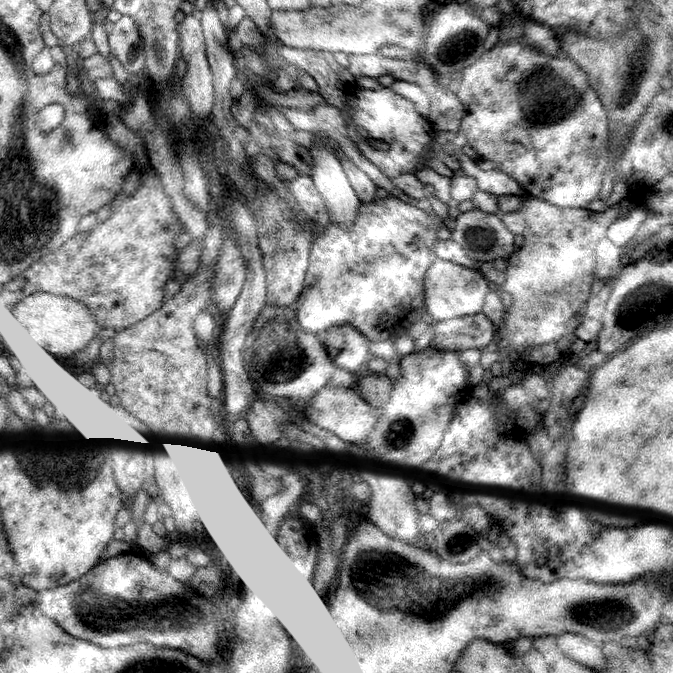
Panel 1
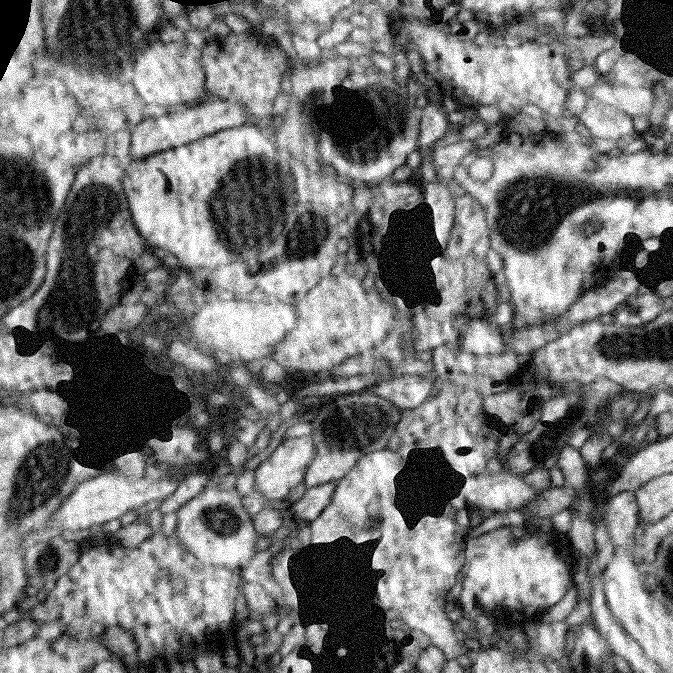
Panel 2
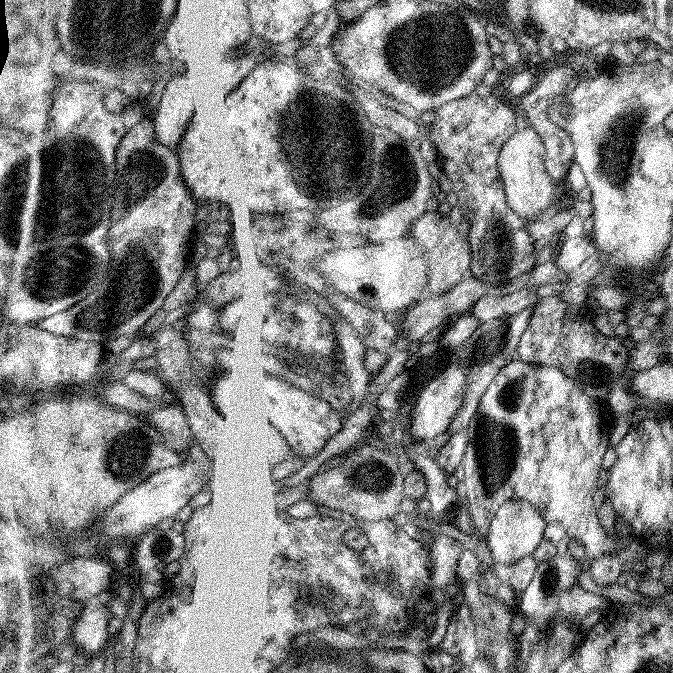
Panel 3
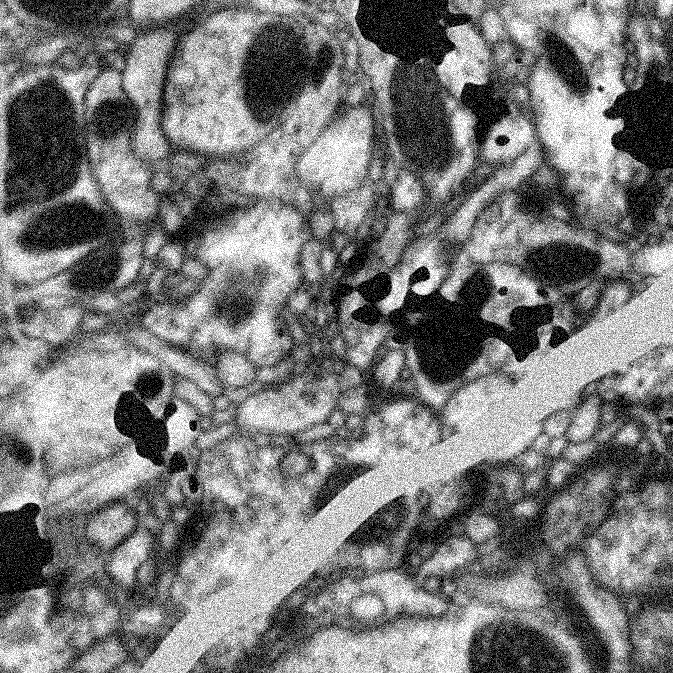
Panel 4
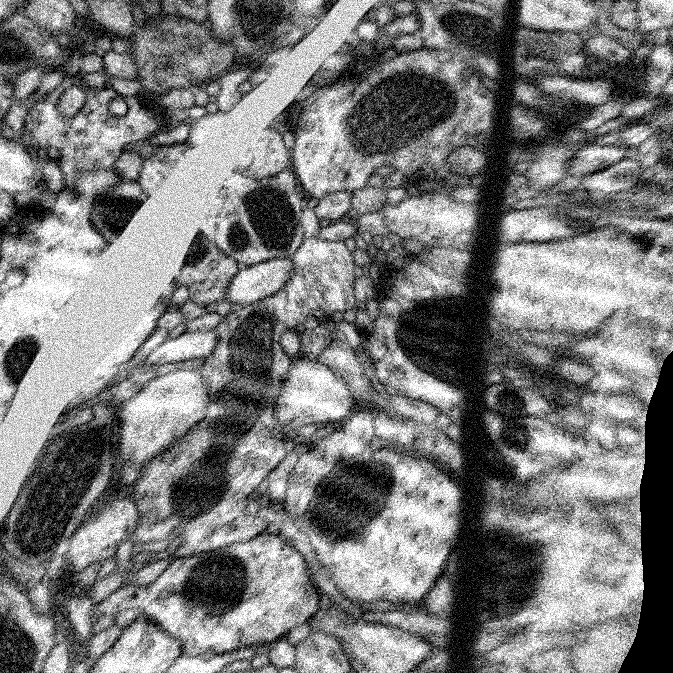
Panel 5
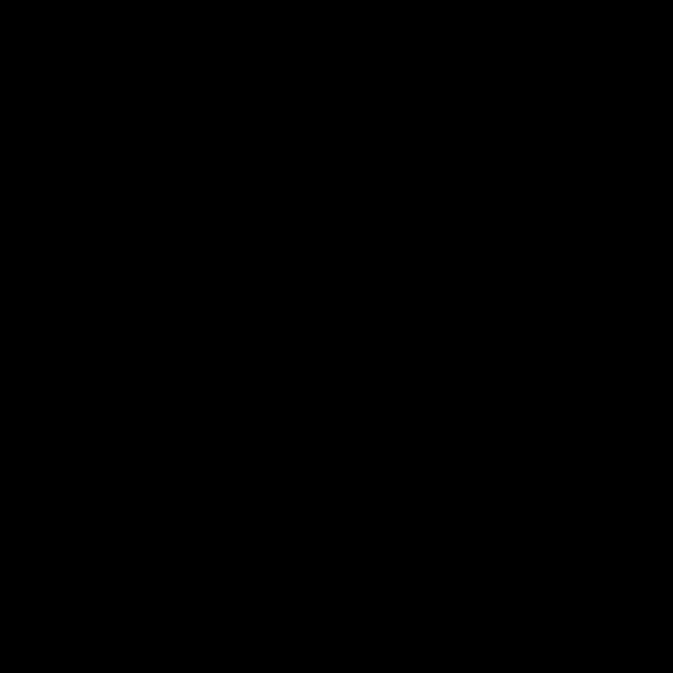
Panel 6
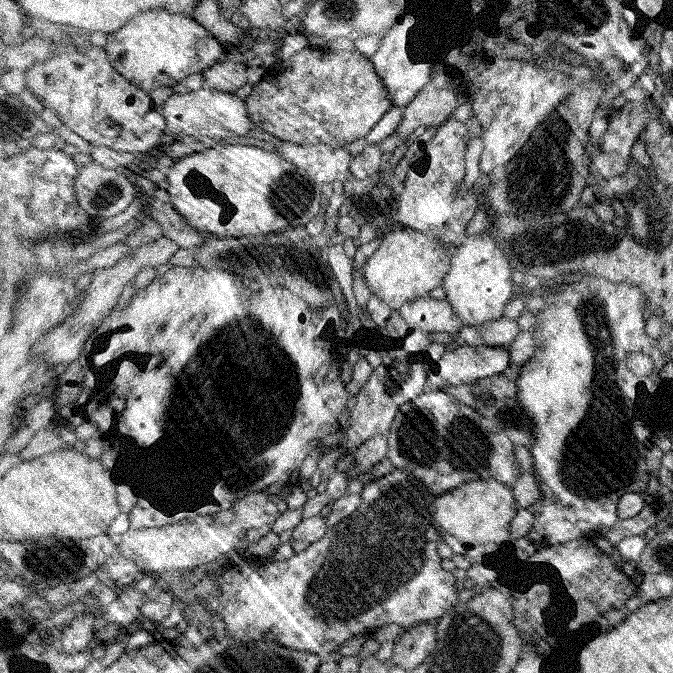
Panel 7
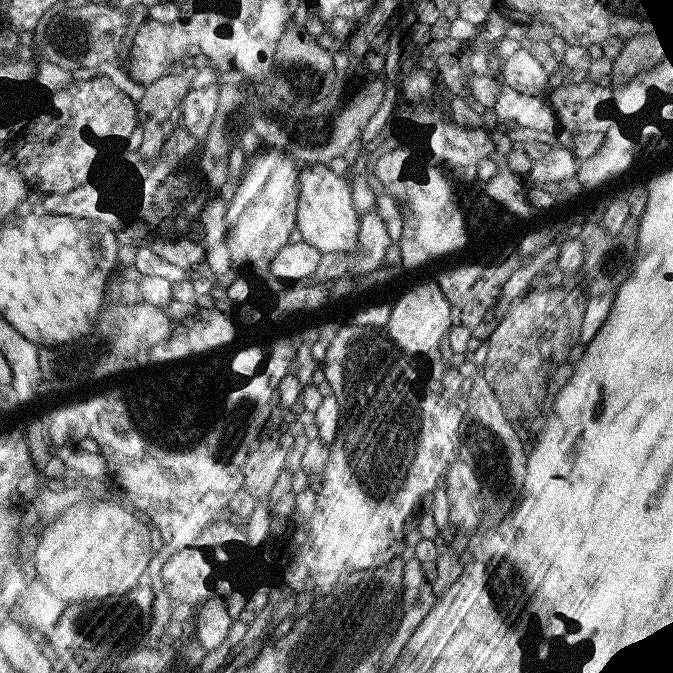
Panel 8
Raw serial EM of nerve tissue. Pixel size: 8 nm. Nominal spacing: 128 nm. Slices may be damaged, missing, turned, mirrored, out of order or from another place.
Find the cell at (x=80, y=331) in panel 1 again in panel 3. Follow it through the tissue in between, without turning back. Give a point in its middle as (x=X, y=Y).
(x=522, y=163)

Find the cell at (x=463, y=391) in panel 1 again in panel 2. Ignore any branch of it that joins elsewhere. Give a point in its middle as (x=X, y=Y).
(x=215, y=526)

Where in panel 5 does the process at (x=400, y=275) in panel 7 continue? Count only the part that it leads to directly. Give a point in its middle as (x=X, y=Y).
(x=311, y=391)

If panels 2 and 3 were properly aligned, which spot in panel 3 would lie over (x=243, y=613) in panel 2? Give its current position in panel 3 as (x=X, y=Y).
(x=423, y=568)

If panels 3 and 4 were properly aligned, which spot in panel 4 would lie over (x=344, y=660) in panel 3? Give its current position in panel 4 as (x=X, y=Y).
(x=343, y=610)

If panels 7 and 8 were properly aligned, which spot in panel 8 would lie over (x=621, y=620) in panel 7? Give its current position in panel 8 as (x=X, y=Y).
(x=582, y=370)

